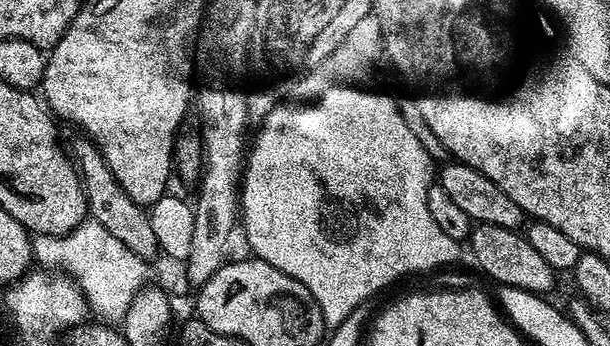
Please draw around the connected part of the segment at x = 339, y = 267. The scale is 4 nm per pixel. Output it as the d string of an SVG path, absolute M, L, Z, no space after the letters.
M373 16L360 20L348 36L316 68L307 70L293 83L292 91L302 102L286 102L275 105L272 113L262 119L258 139L253 139L248 150L248 157L244 162L244 177L240 183L240 226L246 229L246 242L251 246L253 257L272 264L292 278L298 280L312 294L322 313L327 327L333 328L340 325L350 312L356 307L369 303L373 294L381 292L385 286L393 284L397 278L405 274L418 274L421 270L434 270L437 266L450 266L458 258L459 243L448 240L436 224L432 224L432 215L428 213L428 192L432 185L430 179L430 154L422 147L420 139L414 135L412 127L406 123L404 115L398 111L398 106L382 90L373 90L370 81L374 78L374 65L377 64L382 49L382 33L380 24Z

